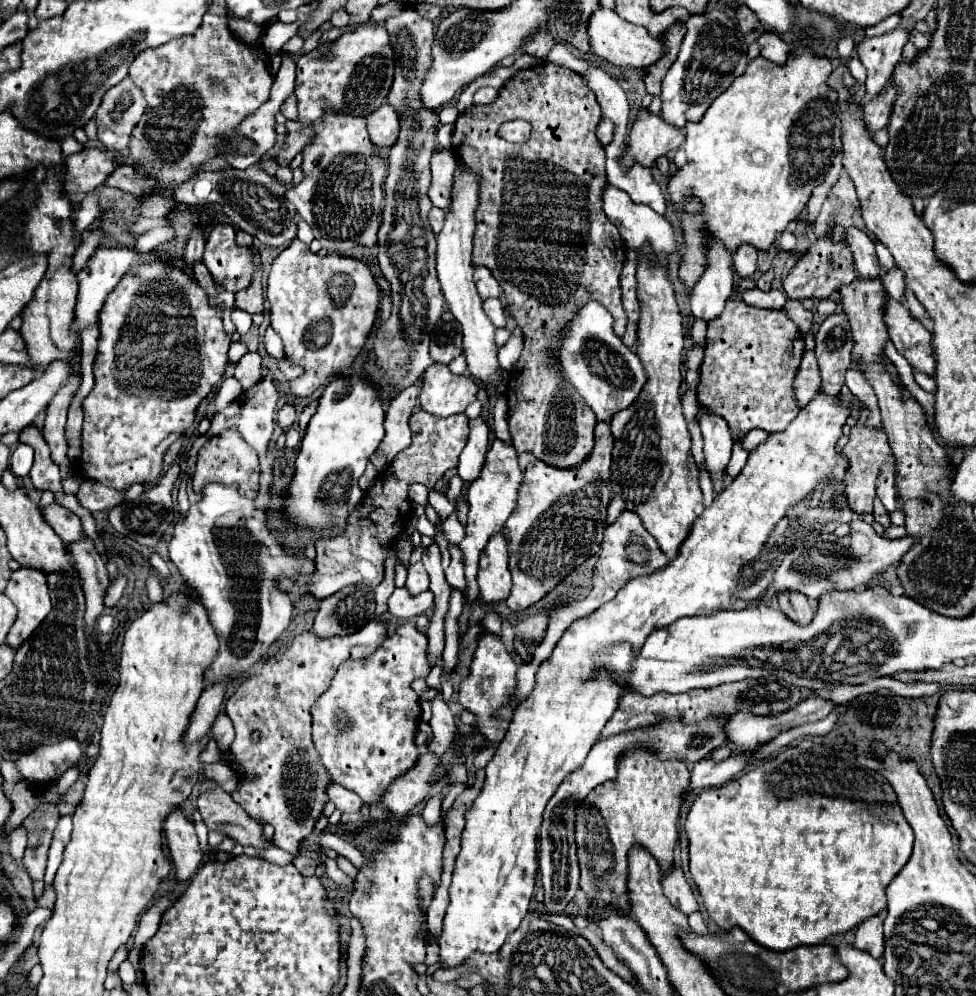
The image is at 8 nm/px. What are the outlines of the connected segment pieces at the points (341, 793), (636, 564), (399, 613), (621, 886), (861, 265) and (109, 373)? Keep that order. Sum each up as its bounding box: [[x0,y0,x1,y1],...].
[[328,783,364,813],[548,511,668,633],[388,589,434,621],[576,749,690,915],[844,227,886,279],[78,267,232,489]]

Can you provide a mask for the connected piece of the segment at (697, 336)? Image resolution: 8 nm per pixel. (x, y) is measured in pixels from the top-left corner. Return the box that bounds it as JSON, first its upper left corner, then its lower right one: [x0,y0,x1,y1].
[690,321,706,345]

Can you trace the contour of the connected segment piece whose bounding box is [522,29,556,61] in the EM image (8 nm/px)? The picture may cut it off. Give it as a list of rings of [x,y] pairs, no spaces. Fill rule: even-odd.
[[[546,29],[546,33],[534,33],[534,37],[530,39],[530,43],[522,45],[522,53],[532,55],[538,61],[546,61],[550,49],[554,47],[554,37],[550,35],[550,29]]]

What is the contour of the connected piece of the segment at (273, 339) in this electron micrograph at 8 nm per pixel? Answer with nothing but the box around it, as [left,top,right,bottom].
[264,327,284,359]

